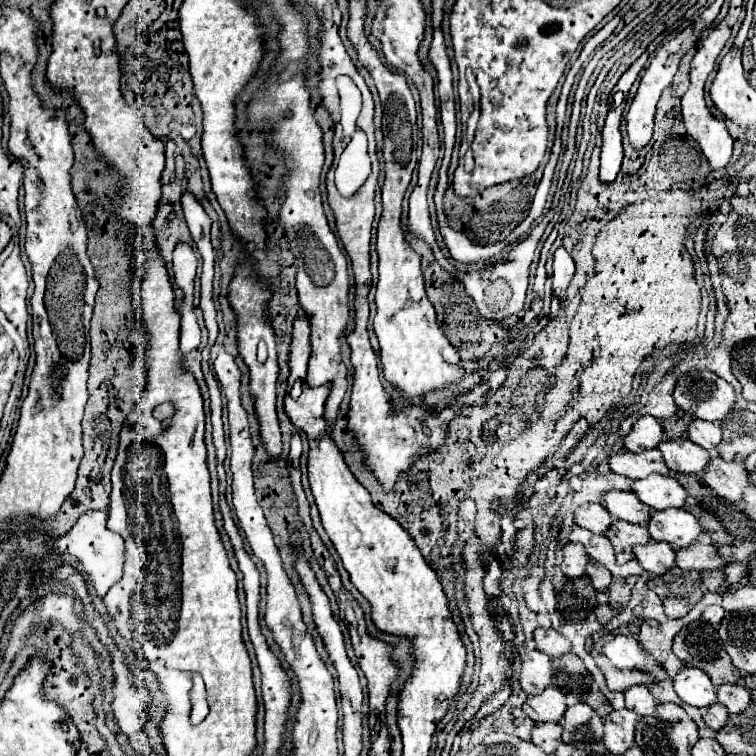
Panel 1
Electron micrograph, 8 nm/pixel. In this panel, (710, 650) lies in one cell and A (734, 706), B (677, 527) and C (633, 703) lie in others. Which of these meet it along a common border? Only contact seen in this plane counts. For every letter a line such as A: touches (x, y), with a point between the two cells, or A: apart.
A: touches (728, 683)
B: apart
C: apart

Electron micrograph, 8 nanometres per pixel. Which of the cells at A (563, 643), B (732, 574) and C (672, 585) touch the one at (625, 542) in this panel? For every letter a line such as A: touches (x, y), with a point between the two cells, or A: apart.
A: apart
B: apart
C: apart

